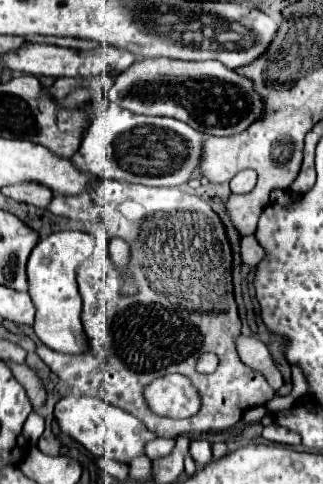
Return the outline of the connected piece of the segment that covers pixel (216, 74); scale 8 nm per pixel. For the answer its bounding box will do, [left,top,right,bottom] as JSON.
[108,57,266,137]

